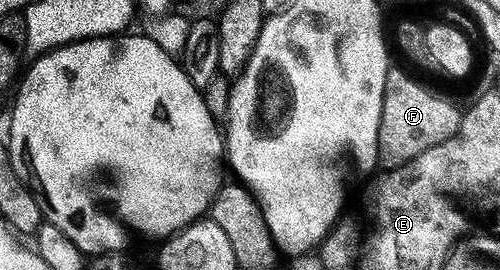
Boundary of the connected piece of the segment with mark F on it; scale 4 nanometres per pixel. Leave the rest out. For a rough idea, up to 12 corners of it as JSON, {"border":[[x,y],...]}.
{"border":[[389,67],[376,158],[397,168],[446,142],[461,109]]}

